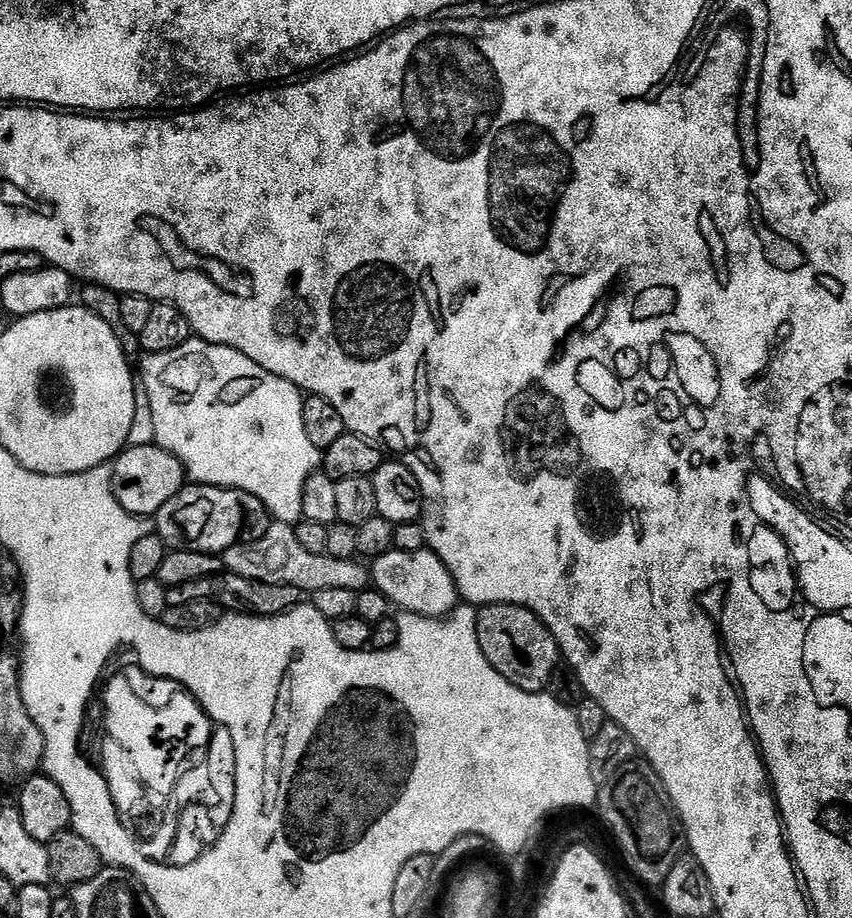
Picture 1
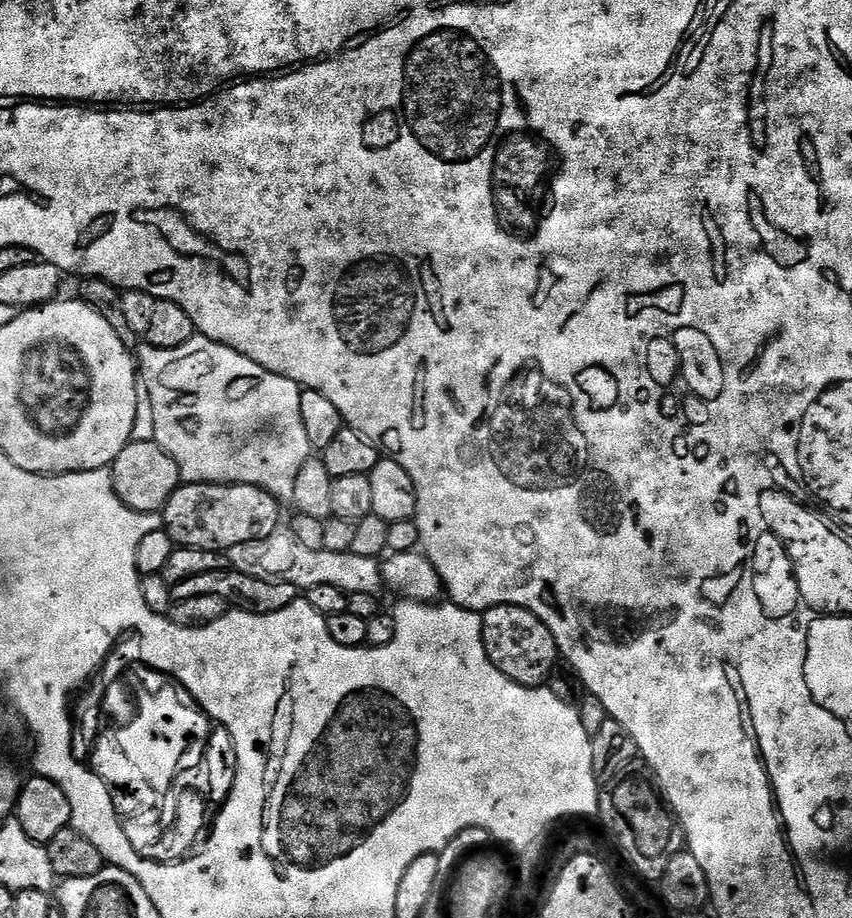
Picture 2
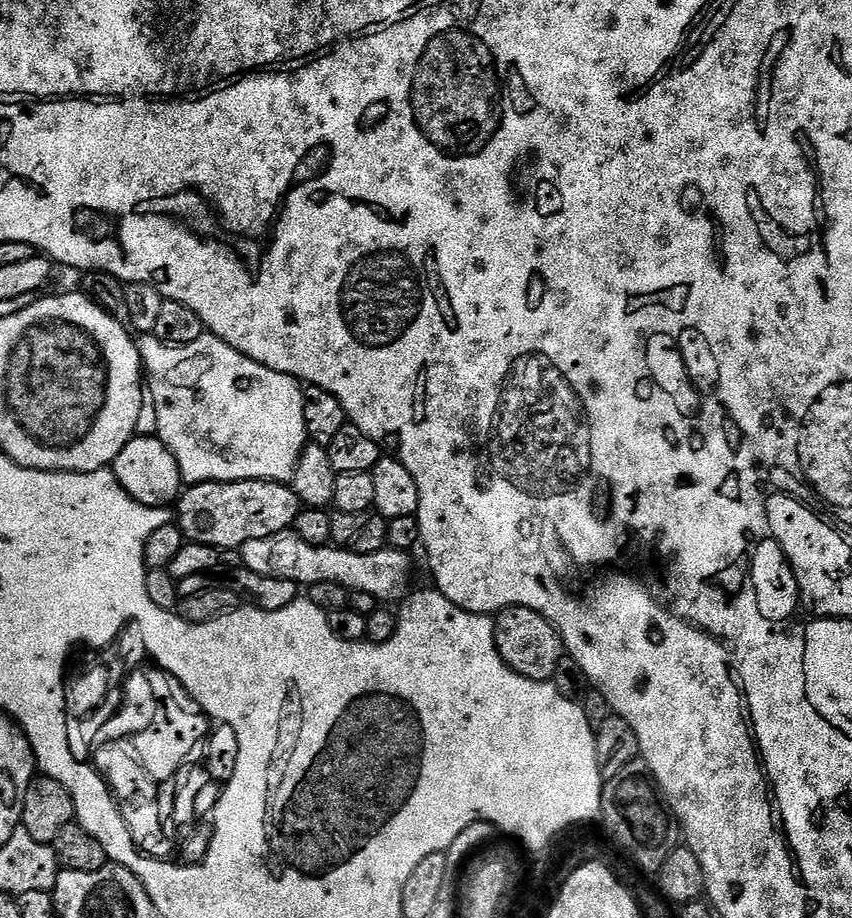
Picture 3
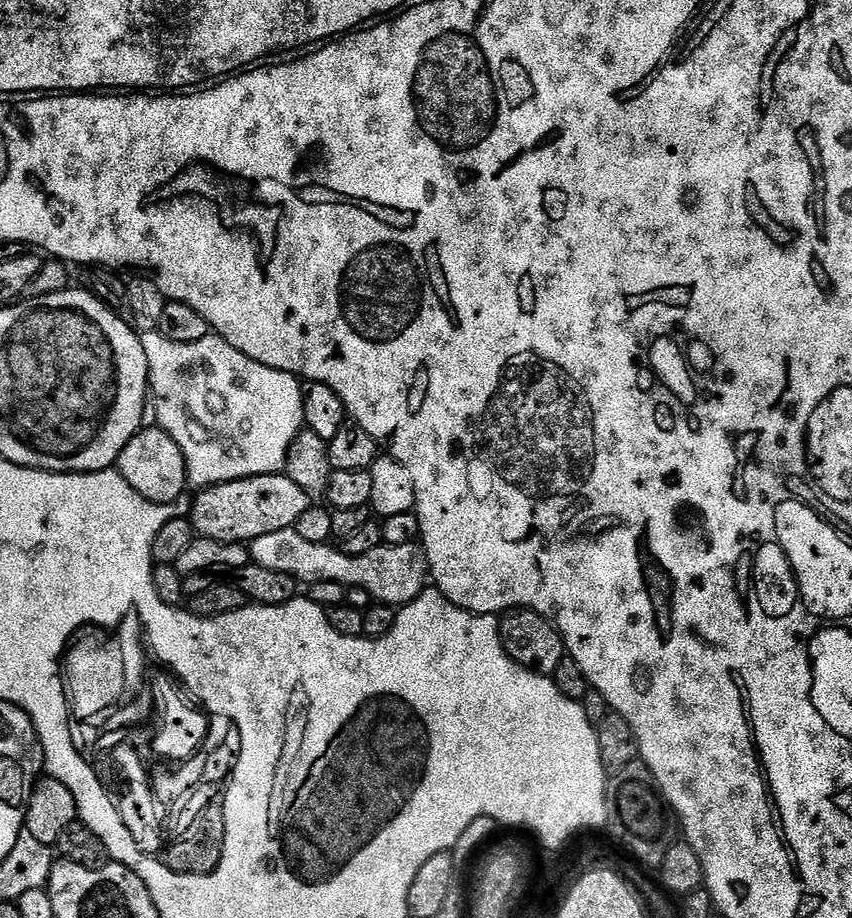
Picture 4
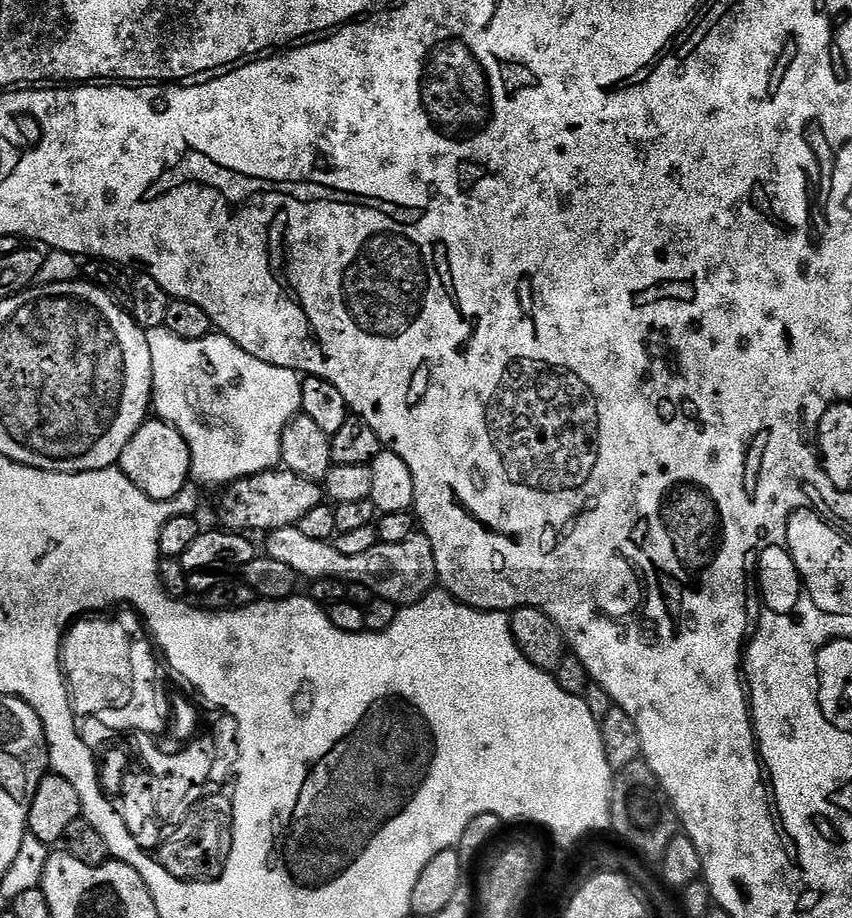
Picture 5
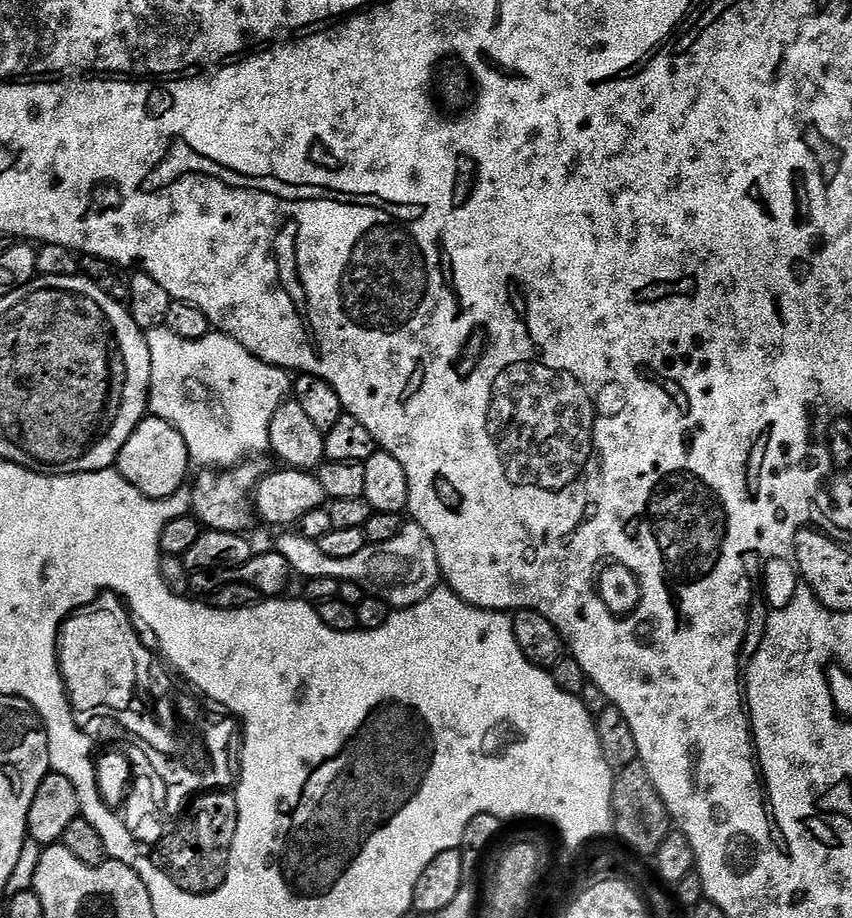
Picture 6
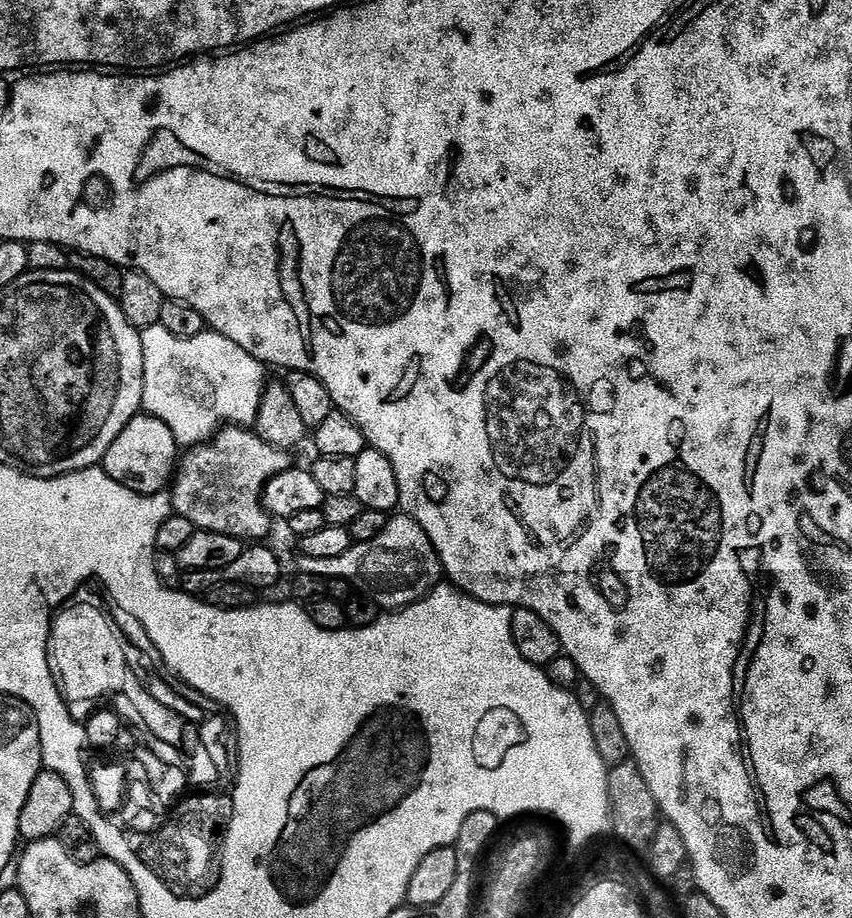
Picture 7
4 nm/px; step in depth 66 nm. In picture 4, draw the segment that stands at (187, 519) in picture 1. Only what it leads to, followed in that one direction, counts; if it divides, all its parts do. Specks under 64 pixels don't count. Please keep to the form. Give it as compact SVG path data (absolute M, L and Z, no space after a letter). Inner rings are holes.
M287 474L242 477L210 485L195 495L192 508L190 504L193 533L206 540L227 544L248 544L254 538L262 538L262 534L295 528L298 518L310 507L306 490L302 490L302 486L295 484Z

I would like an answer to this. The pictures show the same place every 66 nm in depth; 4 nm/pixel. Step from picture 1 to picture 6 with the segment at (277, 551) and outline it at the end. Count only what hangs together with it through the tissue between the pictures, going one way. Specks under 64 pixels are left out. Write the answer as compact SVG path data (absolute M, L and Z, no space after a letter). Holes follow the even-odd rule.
M415 522L405 523L404 529L394 534L390 542L365 543L364 548L354 554L354 558L326 558L317 541L307 540L299 534L282 537L274 548L282 554L282 558L286 558L297 577L332 576L338 581L353 580L362 585L365 593L384 600L392 610L409 608L422 602L422 598L429 596L442 580L434 542L430 542L426 530Z

